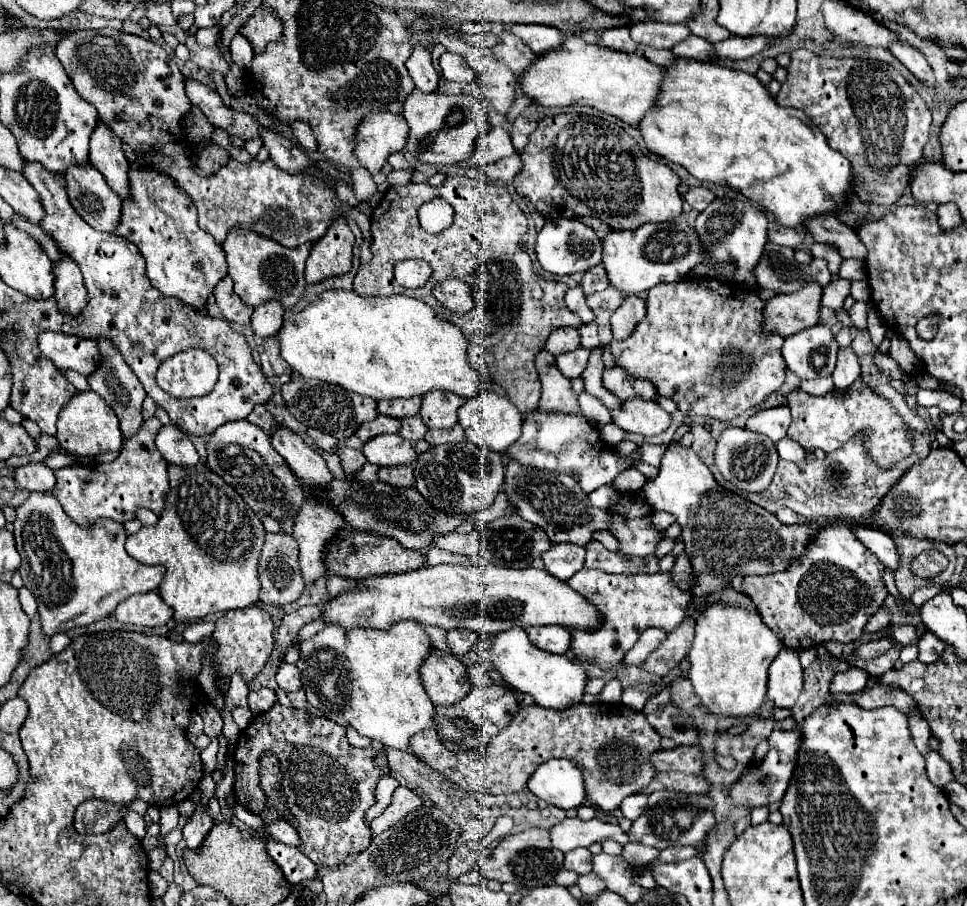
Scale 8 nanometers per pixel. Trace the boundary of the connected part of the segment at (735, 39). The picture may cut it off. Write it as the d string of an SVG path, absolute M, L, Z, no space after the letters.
M730 36L728 40L722 40L714 44L714 52L718 58L728 60L744 60L758 52L762 52L772 40L766 40L764 36L752 36L750 40L742 40L740 36Z

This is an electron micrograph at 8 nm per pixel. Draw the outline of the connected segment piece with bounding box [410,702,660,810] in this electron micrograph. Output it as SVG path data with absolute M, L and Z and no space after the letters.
M530 704L520 706L518 716L478 754L455 754L446 750L434 730L416 734L410 740L410 750L460 788L486 794L520 792L542 762L566 758L580 768L588 800L602 810L616 810L626 796L642 790L652 780L654 768L648 758L652 752L660 750L660 736L642 712L634 712L624 704L574 704L574 708L566 708L566 712Z

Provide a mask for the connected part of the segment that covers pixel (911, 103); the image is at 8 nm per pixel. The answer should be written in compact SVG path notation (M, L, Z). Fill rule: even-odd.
M794 50L790 56L792 62L788 68L788 80L782 84L782 90L776 96L778 104L798 108L808 114L810 120L828 138L828 144L852 162L856 174L854 192L864 202L894 204L904 194L910 182L908 172L922 158L922 148L928 140L932 116L922 96L904 80L904 76L894 66L878 60L816 56L810 50Z

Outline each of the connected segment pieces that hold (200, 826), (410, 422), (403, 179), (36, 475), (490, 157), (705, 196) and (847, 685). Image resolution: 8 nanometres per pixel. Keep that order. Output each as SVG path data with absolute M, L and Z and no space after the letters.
M196 790L190 800L196 804L196 810L192 812L192 816L188 818L186 826L182 828L182 836L186 840L186 846L188 848L194 848L198 850L198 846L202 844L204 836L210 832L210 828L214 826L214 820L210 818L210 814L206 812L206 808L200 804L200 798L202 798L202 792Z
M410 416L410 418L404 418L402 420L402 428L400 428L400 436L402 438L406 438L406 440L410 440L410 442L418 442L418 440L422 440L424 438L424 434L426 434L426 426L424 426L424 422L420 420L420 416Z
M393 170L387 175L387 182L392 188L404 186L410 182L413 173L414 170Z
M30 462L16 468L14 478L20 488L28 488L30 492L50 492L56 484L54 470L48 468L44 462Z
M490 128L488 132L484 132L478 142L476 142L476 150L474 150L474 156L468 158L468 162L472 166L484 166L484 164L492 164L494 160L500 160L500 158L506 158L514 152L510 152L512 146L512 140L508 136L506 130L502 128Z
M690 188L690 190L686 192L686 196L684 196L684 200L686 200L694 210L698 210L698 212L702 212L714 198L716 198L714 192L710 192L710 190L706 190L706 188Z
M852 666L848 672L834 674L830 682L830 692L832 694L856 694L866 686L866 680L868 680L868 674Z

